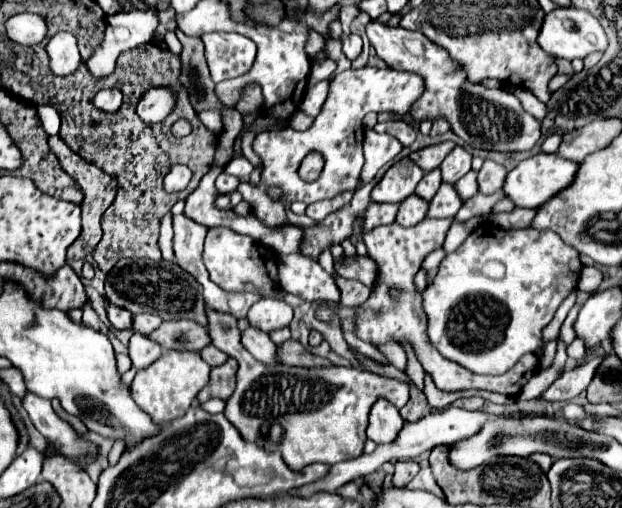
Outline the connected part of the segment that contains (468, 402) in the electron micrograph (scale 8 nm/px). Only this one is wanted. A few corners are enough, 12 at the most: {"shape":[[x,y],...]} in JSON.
{"shape":[[460,398],[452,406],[482,410],[482,398]]}

